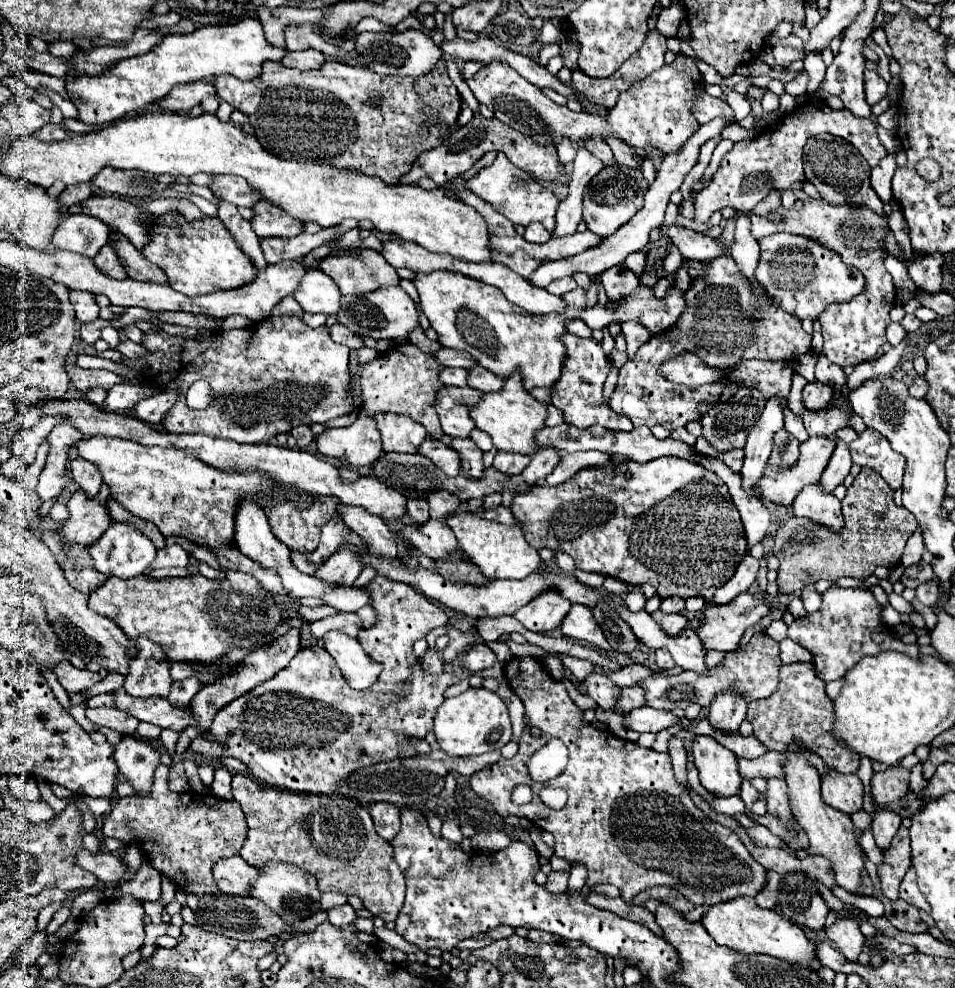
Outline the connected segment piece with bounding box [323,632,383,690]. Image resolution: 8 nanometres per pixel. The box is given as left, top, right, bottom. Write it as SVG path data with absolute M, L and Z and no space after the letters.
M327 632L323 642L325 650L335 658L343 678L351 688L367 690L377 682L383 666L369 658L355 638L347 638L347 634L339 632Z

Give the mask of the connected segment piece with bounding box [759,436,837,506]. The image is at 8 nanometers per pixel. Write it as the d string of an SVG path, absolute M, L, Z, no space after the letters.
M809 438L801 444L801 456L791 470L765 470L759 482L761 496L783 506L791 506L799 490L809 484L817 484L833 450L833 438Z

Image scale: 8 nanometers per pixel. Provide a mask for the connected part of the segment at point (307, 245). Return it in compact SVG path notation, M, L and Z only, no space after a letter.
M347 219L343 221L343 224L335 226L335 228L323 228L317 234L301 232L293 238L263 238L261 248L263 248L263 254L269 264L277 264L283 260L301 260L313 248L331 242L335 238L335 234L348 232L357 227L357 224L357 220Z

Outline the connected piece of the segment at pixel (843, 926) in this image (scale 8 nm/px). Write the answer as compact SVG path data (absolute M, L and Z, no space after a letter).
M851 916L837 918L831 926L825 928L825 934L849 960L853 960L853 962L857 960L859 952L863 950L865 936L861 934L855 918L851 918Z

